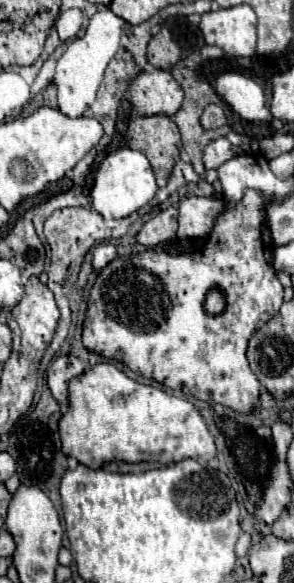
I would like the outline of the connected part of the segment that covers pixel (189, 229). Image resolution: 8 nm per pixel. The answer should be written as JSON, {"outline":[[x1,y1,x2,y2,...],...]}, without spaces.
{"outline":[[186,196,180,200,178,238,204,238,210,234,216,216,224,208,222,198]]}

